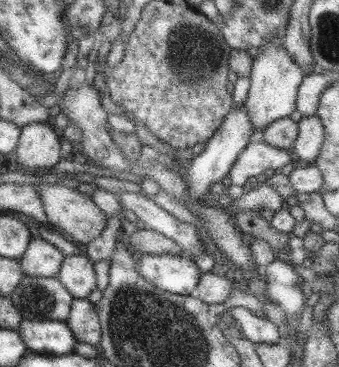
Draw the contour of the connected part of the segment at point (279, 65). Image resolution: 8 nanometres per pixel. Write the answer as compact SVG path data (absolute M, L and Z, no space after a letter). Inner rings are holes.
M280 36L269 38L260 43L258 48L259 53L251 60L250 85L243 106L250 118L254 139L261 140L259 135L266 126L280 118L288 117L296 110L297 90L304 74L299 64L296 64L290 53L282 46Z

